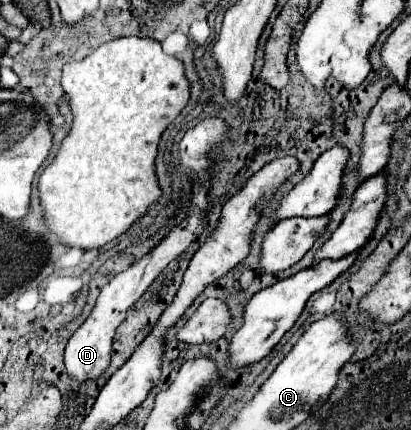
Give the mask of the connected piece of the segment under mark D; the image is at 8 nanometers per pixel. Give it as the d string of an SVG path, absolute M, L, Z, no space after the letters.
M191 206L188 212L187 219L184 220L187 227L176 227L168 233L168 237L154 247L148 255L144 255L142 259L138 259L130 269L118 273L102 291L100 297L92 309L92 313L88 315L88 319L76 329L76 333L68 339L66 345L66 353L64 353L64 365L66 365L66 373L70 379L84 383L90 379L98 379L110 365L110 355L112 355L112 337L116 333L116 327L126 319L126 311L142 297L142 293L146 291L146 287L162 273L162 269L174 261L176 257L180 257L202 233L202 229L188 229L197 228L201 217L201 211Z

